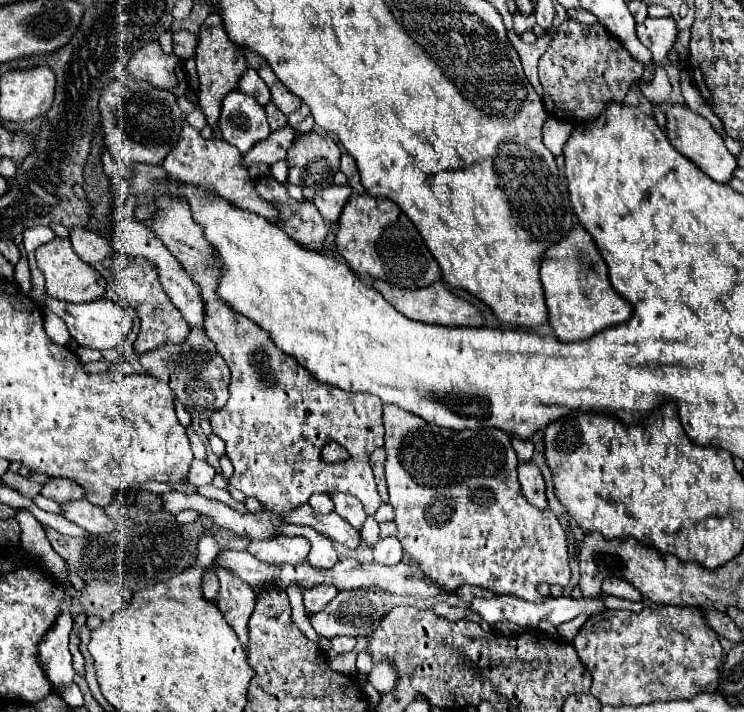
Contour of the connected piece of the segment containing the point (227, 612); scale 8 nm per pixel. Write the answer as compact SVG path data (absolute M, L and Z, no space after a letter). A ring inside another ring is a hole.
M215 566L215 568L217 568L217 574L219 574L219 584L221 584L221 588L219 588L217 596L215 596L215 606L219 608L219 612L223 614L223 618L229 622L229 626L235 630L235 634L237 634L243 650L247 650L247 644L249 644L247 620L249 620L249 616L251 616L251 612L255 608L255 590L249 584L239 582L239 578L231 578L231 574L219 570L219 566Z

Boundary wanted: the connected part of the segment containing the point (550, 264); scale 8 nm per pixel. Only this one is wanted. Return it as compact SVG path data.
M579 222L571 226L561 242L545 252L541 262L541 282L549 310L549 326L561 342L587 340L605 328L627 322L633 314L633 306L611 286L605 260L591 234L583 230Z

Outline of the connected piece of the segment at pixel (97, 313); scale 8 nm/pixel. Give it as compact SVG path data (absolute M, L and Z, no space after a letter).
M45 296L43 304L49 310L53 310L59 318L63 318L63 322L67 324L67 328L71 332L71 338L81 346L89 346L89 348L97 348L97 350L117 348L125 340L125 336L131 332L129 314L117 302L113 302L111 298L73 304L73 302L63 302L63 300L55 300L51 296Z

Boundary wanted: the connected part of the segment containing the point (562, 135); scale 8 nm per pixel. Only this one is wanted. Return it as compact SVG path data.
M549 118L543 126L543 144L555 154L563 154L563 146L565 142L569 140L573 132L573 124L571 122L563 122L563 120L555 120L555 118Z

